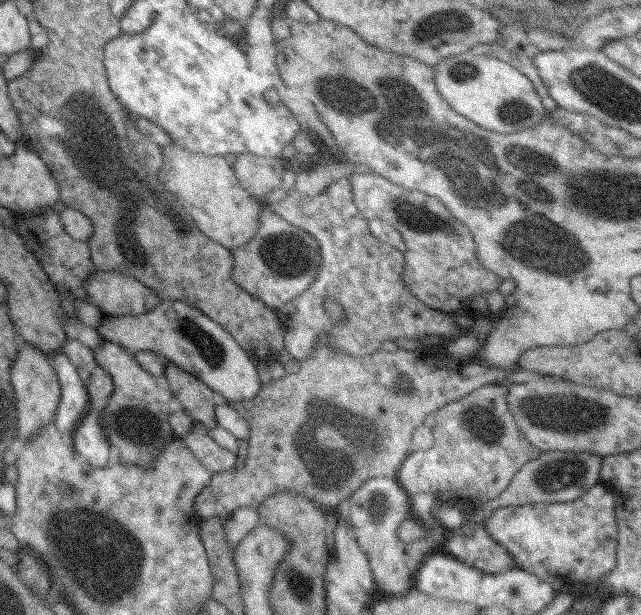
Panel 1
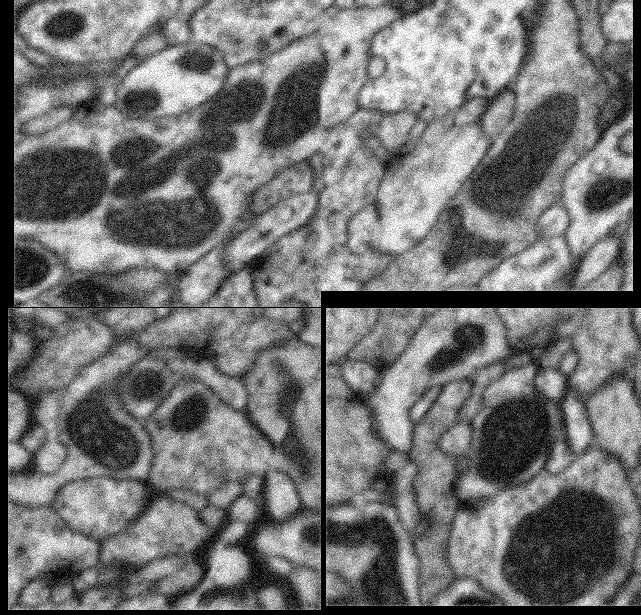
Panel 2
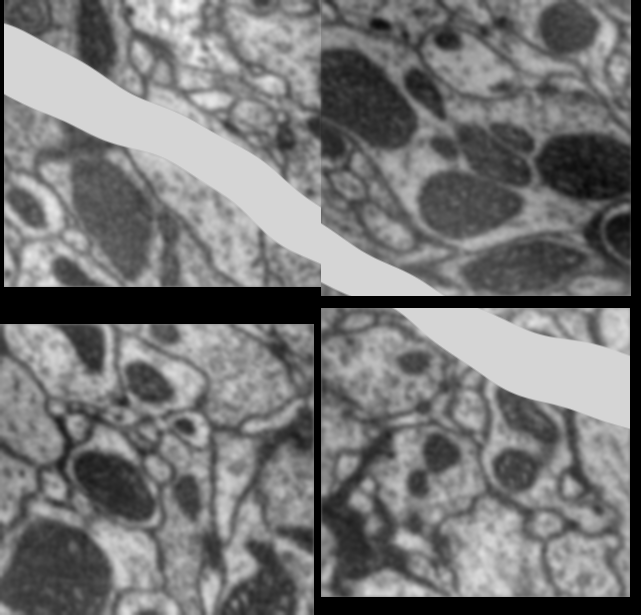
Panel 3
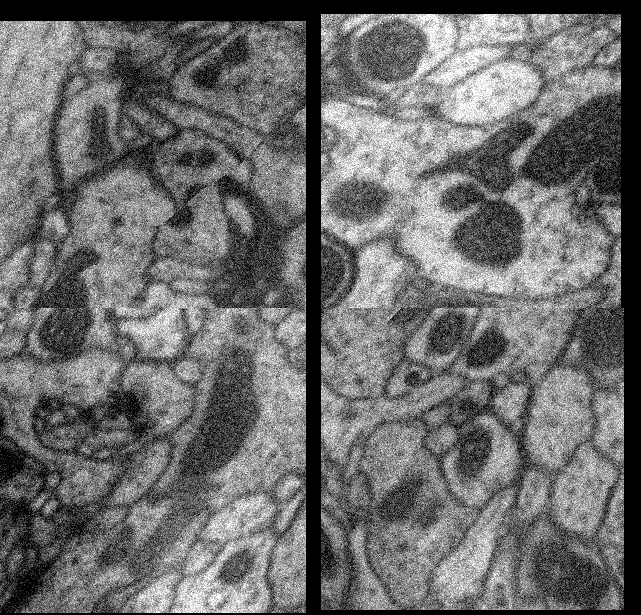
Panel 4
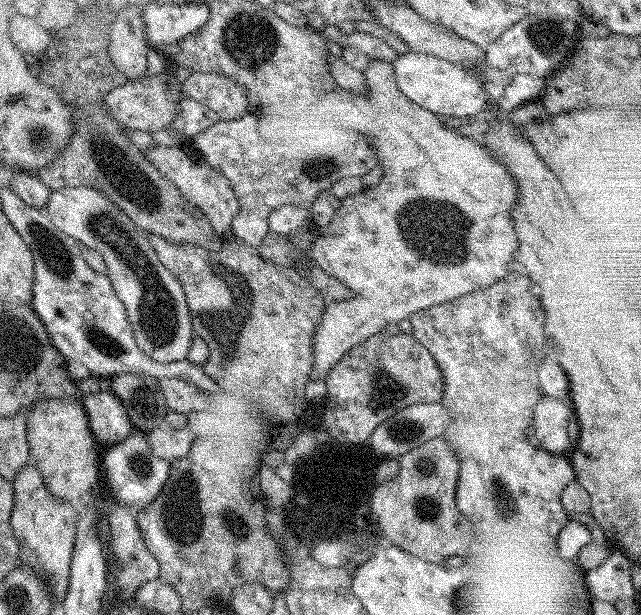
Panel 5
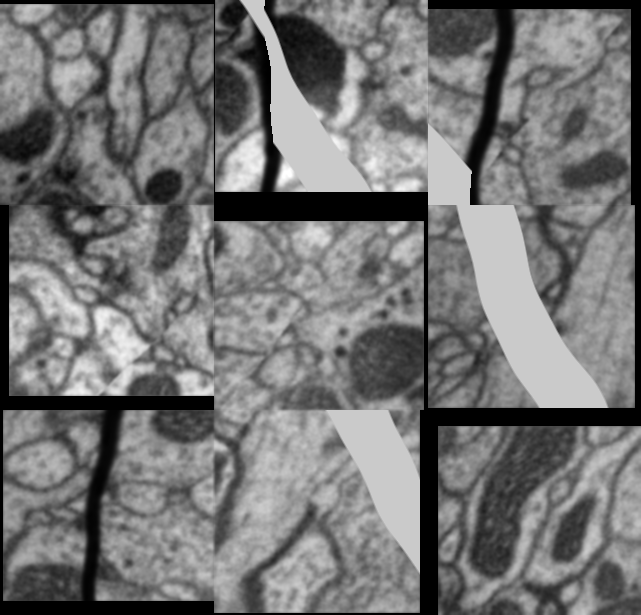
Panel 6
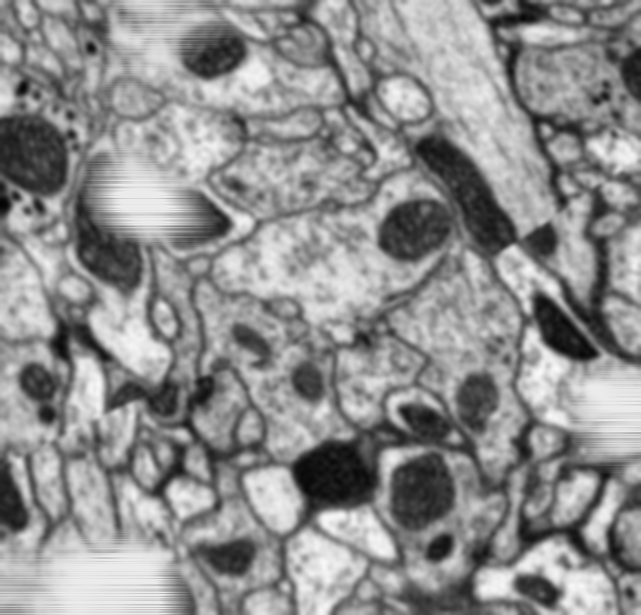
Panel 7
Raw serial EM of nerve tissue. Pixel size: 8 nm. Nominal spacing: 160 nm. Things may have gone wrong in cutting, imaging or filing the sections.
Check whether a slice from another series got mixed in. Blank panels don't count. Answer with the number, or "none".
none

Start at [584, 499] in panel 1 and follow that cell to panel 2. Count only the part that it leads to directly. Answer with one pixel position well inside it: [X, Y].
[99, 508]

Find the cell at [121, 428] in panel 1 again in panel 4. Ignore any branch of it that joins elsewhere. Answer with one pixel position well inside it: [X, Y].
[487, 457]

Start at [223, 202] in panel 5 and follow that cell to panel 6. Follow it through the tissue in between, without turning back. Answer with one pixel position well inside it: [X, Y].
[276, 372]

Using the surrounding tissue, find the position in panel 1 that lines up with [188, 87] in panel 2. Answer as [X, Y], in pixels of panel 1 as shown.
[458, 92]

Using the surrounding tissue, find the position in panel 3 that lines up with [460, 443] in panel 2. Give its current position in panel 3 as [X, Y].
[162, 476]

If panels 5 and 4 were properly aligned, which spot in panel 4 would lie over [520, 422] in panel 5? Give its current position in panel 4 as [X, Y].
[116, 127]

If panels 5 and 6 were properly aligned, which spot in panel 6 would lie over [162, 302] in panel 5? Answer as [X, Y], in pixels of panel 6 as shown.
[484, 523]

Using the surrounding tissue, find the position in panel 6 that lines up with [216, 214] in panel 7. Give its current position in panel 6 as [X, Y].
[210, 581]

